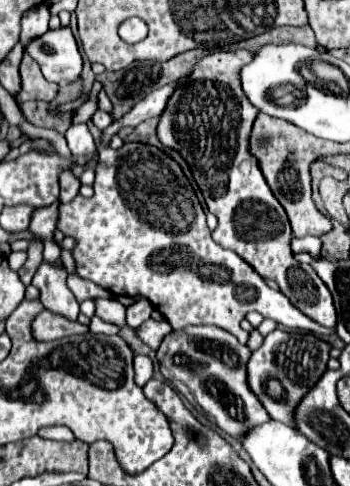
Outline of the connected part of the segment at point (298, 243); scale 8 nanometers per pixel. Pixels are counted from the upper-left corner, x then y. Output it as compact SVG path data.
M301 237L301 239L293 239L291 249L301 249L301 251L309 253L311 257L321 257L321 239L319 239L319 237Z

